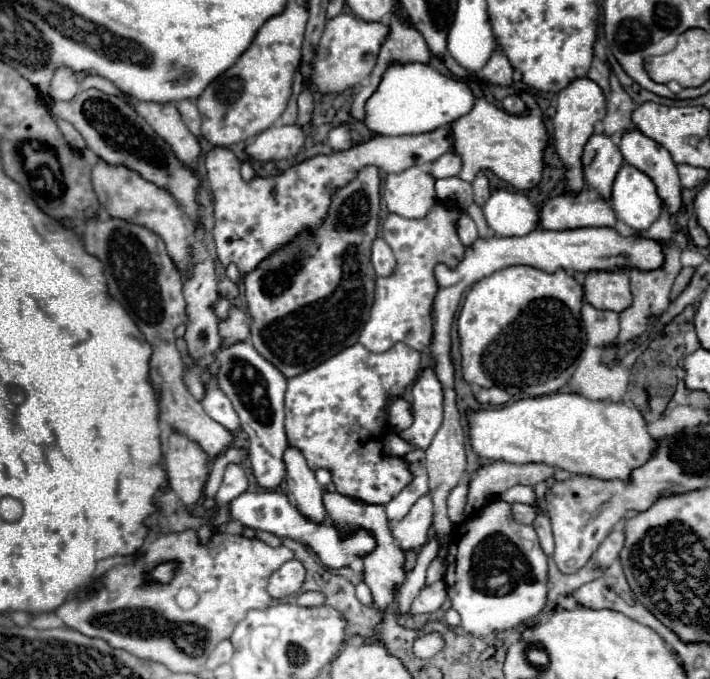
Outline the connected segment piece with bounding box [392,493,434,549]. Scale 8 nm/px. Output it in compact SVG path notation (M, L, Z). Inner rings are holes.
M426 493L392 531L392 535L402 543L402 549L420 549L428 541L432 513L432 495Z

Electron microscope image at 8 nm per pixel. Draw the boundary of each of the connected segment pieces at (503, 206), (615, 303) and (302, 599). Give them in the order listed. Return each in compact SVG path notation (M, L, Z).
M494 191L484 205L484 217L496 235L528 235L538 225L536 207L524 193Z
M588 271L584 281L584 297L596 309L610 309L620 313L632 303L628 271Z
M316 591L300 593L296 603L302 605L302 607L316 607L316 605L322 605L322 603L324 603L324 595L322 595L322 593L316 593Z

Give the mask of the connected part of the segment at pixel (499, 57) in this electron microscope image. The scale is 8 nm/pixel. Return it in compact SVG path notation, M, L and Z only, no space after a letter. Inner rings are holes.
M496 49L486 67L480 71L480 75L496 85L510 85L512 83L512 65L508 63L502 49Z

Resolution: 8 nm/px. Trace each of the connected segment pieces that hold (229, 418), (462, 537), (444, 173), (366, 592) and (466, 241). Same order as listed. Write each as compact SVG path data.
M210 389L206 393L206 397L202 399L202 407L214 421L224 425L226 429L230 429L230 431L240 429L240 419L236 415L230 399L220 389Z
M498 497L490 499L478 515L454 527L448 543L444 583L452 609L460 613L462 629L474 637L488 637L490 633L512 629L542 611L548 591L548 557L540 549L536 531L516 523L510 503Z
M446 153L440 159L436 159L432 163L432 171L430 175L434 179L446 179L446 177L454 177L462 171L462 159L456 153Z
M360 583L360 585L356 585L356 597L358 597L358 601L360 601L362 605L366 605L366 607L372 607L372 609L374 609L372 593L370 593L370 589L366 587L366 583Z
M460 211L460 217L456 219L456 233L462 241L464 247L470 247L476 239L478 239L478 231L476 231L476 225L474 221L468 217L466 211Z

